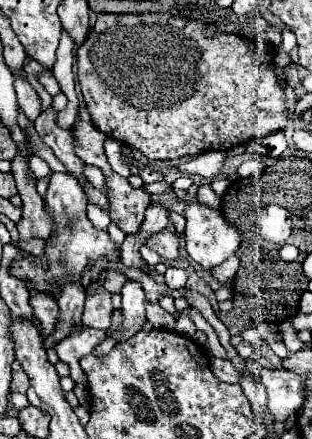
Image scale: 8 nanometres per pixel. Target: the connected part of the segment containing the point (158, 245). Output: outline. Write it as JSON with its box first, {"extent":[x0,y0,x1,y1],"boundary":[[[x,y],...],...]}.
{"extent":[147,231,179,261],"boundary":[[[161,231],[157,235],[153,235],[147,245],[157,251],[161,257],[165,257],[167,261],[175,261],[177,255],[179,255],[179,237],[173,235],[171,231]]]}

